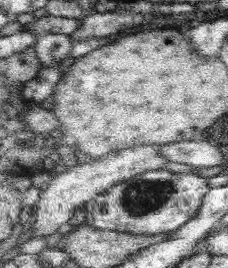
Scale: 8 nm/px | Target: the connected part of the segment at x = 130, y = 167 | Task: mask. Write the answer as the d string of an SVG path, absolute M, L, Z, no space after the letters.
M146 145L123 150L115 150L99 158L84 159L77 166L59 173L41 190L39 201L35 204L35 214L32 215L32 238L51 236L60 226L69 222L77 208L81 208L88 201L104 194L111 186L133 178L150 170L159 170L166 164L160 155L159 145Z

